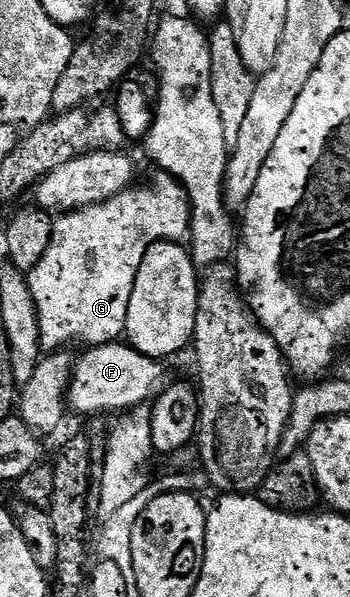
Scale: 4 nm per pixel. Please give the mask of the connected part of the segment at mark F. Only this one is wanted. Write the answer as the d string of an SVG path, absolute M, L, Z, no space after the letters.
M127 343L101 344L89 347L85 352L88 353L81 360L79 357L75 361L72 379L68 382L66 400L71 411L73 408L84 416L92 416L95 412L120 414L151 401L165 383L164 368L160 365L163 363L151 356L143 356Z

